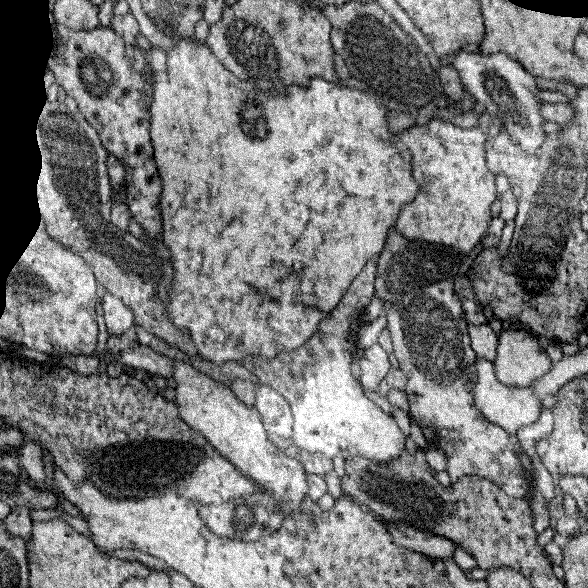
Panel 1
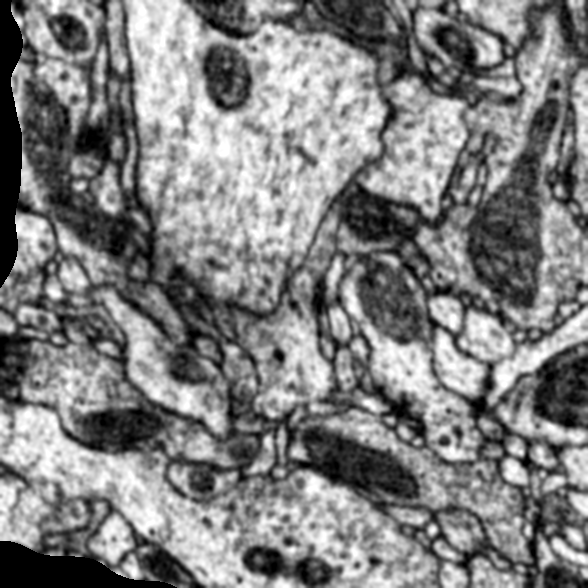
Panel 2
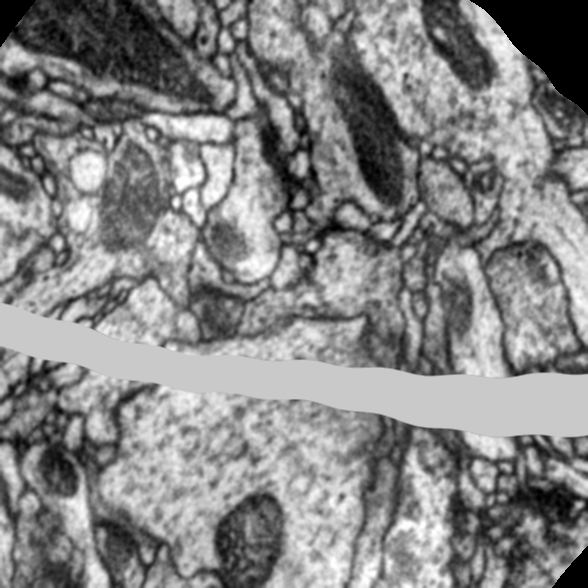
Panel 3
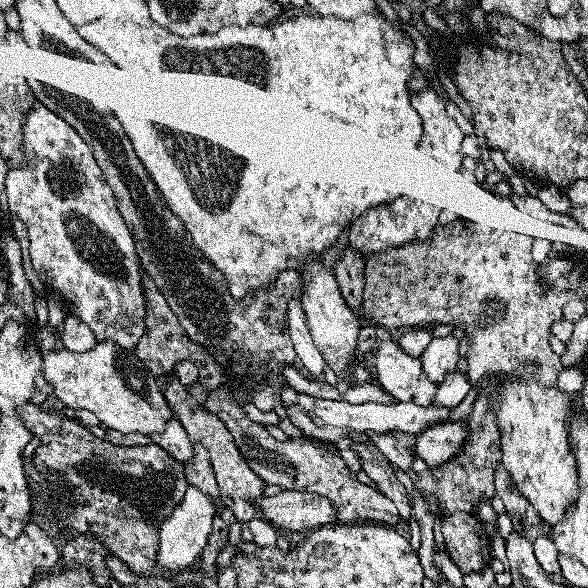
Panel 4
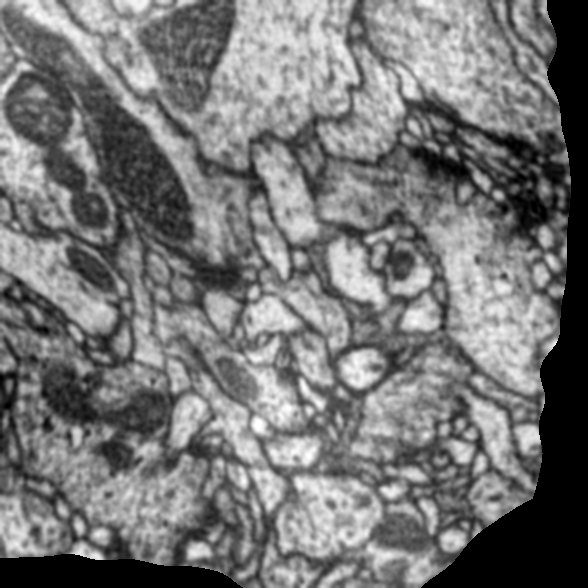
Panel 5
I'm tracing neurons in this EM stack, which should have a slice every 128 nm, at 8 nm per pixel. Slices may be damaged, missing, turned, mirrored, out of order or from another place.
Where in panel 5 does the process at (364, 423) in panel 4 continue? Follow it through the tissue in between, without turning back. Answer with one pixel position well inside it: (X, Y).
(268, 315)

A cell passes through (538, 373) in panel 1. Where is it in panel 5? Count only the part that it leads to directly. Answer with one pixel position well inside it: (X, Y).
(409, 276)

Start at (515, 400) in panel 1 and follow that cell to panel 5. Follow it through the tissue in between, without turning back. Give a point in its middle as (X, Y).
(348, 261)

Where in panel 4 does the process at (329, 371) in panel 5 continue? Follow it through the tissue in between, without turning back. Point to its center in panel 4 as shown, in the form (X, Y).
(381, 475)

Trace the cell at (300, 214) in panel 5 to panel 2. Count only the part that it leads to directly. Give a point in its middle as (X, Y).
(388, 303)

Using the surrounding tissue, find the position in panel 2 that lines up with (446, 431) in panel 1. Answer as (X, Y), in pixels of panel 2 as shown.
(415, 408)

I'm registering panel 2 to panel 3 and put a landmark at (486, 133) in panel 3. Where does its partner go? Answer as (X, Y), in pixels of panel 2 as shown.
(226, 517)

